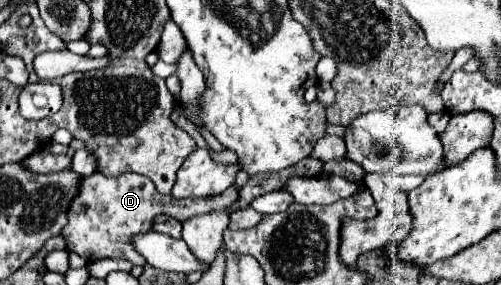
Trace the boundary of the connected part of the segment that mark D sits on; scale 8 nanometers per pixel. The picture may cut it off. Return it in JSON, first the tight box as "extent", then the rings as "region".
{"extent":[61,173,239,265],"region":[[[93,173],[89,177],[83,177],[79,195],[73,199],[69,209],[69,223],[65,225],[61,235],[67,239],[67,249],[75,251],[87,261],[113,257],[129,259],[133,265],[143,265],[143,255],[139,255],[135,247],[131,247],[129,239],[141,235],[143,231],[151,231],[151,223],[157,215],[173,213],[175,219],[185,221],[193,215],[229,207],[231,203],[235,203],[235,199],[239,199],[237,185],[231,185],[227,191],[223,191],[223,195],[215,195],[215,199],[173,199],[171,195],[161,195],[151,183],[151,179],[137,173],[125,173],[119,177],[105,177],[101,173]]]}

